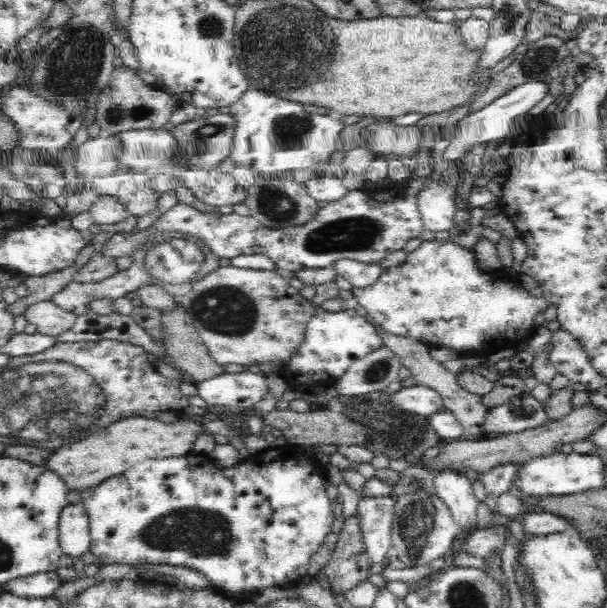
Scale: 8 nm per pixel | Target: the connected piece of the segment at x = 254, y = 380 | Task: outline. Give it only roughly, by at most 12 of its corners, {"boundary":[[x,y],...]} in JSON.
{"boundary":[[263,373],[195,383],[208,406],[251,408],[269,393]]}

